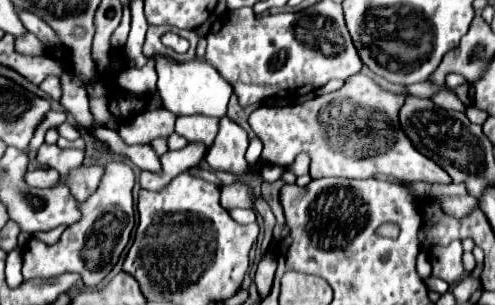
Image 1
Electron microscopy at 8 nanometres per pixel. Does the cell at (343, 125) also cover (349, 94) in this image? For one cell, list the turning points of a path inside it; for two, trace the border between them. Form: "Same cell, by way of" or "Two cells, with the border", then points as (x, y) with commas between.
Same cell, by way of (355, 97)

